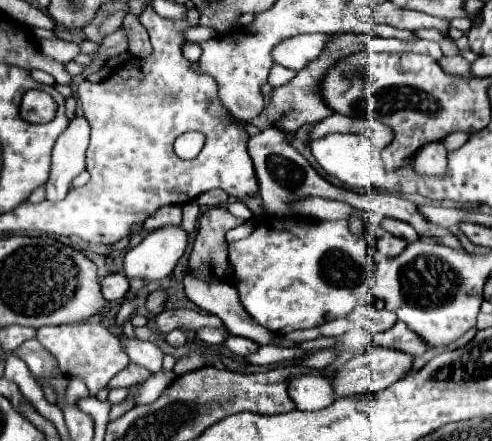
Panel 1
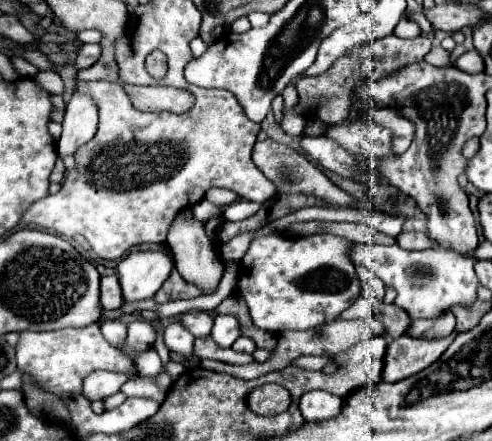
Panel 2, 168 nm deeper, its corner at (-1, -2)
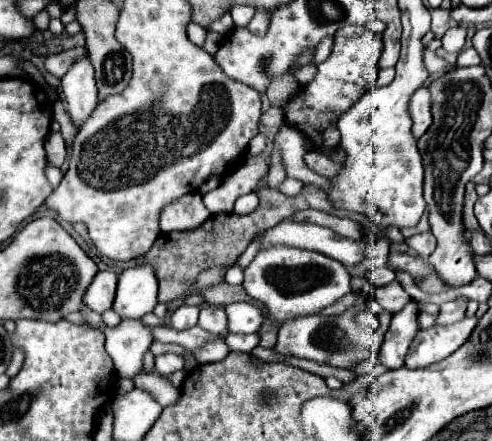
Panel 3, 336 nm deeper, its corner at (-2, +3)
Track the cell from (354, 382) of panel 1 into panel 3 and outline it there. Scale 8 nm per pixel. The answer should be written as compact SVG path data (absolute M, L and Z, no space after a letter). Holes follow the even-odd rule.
M464 317L462 321L452 325L434 325L428 329L420 329L412 339L414 345L404 359L404 367L418 369L446 359L466 341L466 337L470 337L476 323L476 317Z

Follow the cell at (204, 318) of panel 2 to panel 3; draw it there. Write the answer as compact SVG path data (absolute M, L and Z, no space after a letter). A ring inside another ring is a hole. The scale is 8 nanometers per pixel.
M204 305L200 309L200 317L198 317L198 325L210 333L218 333L224 335L226 333L226 313L224 307L210 307Z

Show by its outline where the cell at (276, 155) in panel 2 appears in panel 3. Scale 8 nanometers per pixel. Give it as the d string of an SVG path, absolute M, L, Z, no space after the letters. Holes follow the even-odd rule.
M254 155L250 159L246 159L236 173L230 173L222 185L218 185L214 191L208 191L202 195L202 201L206 205L206 209L212 215L218 213L232 213L232 207L236 203L236 199L240 195L246 195L250 191L256 189L258 181L268 173L268 161L266 155Z

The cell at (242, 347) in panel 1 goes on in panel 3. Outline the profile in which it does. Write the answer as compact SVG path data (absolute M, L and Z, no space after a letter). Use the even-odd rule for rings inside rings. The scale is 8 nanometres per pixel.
M256 333L254 335L226 335L224 339L226 339L226 345L230 347L230 351L238 351L238 353L250 353L260 341L260 337Z

